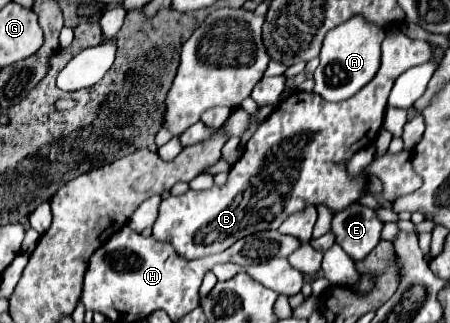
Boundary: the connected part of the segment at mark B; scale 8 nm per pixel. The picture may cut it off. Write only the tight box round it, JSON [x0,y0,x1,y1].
[153,33,431,259]

